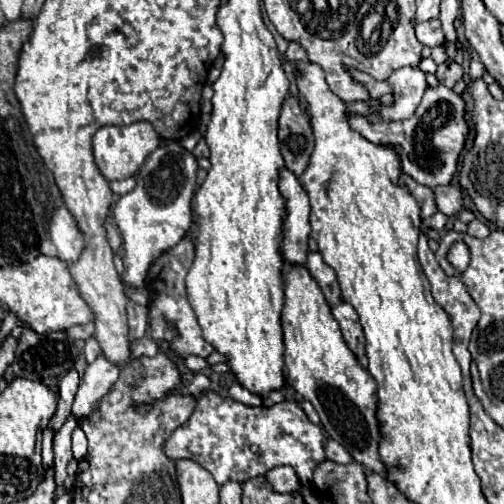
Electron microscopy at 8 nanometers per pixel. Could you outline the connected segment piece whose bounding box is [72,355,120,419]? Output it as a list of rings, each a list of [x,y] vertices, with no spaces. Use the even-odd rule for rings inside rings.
[[[100,355],[94,363],[90,363],[80,379],[76,399],[72,405],[72,415],[76,419],[90,417],[98,409],[102,397],[110,391],[110,387],[118,379],[118,373],[120,367],[112,365],[104,355]]]

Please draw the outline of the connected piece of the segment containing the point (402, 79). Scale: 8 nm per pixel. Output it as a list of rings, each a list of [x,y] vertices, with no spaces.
[[[418,65],[400,67],[388,77],[388,81],[392,81],[396,103],[392,105],[392,109],[388,109],[388,113],[384,113],[384,117],[388,117],[388,121],[392,121],[394,117],[404,117],[404,119],[412,117],[420,103],[420,97],[428,87],[424,71]]]

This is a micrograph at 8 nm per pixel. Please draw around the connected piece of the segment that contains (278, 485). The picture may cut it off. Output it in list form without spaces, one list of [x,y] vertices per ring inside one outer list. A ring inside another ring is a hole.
[[[290,465],[276,467],[276,469],[272,469],[272,473],[266,473],[266,477],[268,477],[268,481],[272,481],[272,487],[278,493],[290,493],[300,487],[300,479]]]

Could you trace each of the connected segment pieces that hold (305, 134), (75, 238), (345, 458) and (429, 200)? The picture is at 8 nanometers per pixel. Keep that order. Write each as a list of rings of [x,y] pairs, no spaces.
[[[288,95],[282,103],[280,121],[278,121],[278,139],[280,151],[286,161],[286,167],[300,175],[308,167],[308,157],[312,155],[312,127],[308,125],[308,115],[298,97]]]
[[[66,207],[56,209],[56,213],[50,221],[50,239],[56,245],[58,257],[62,261],[68,261],[68,263],[78,261],[78,257],[84,249],[84,237]]]
[[[332,439],[326,443],[326,459],[334,461],[334,463],[342,463],[342,465],[352,461],[350,453],[338,441],[332,441]]]
[[[402,173],[402,177],[400,177],[400,185],[408,185],[408,187],[410,187],[412,195],[416,197],[418,205],[420,205],[422,211],[424,211],[424,219],[428,219],[430,215],[434,215],[434,213],[438,211],[436,199],[434,199],[434,191],[432,191],[430,187],[416,183],[412,177],[406,177],[404,173]]]

